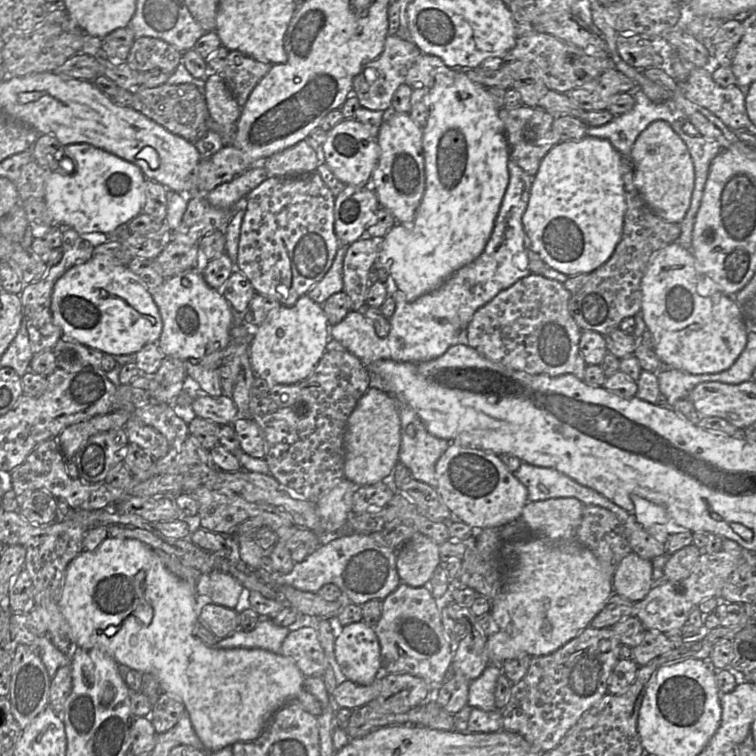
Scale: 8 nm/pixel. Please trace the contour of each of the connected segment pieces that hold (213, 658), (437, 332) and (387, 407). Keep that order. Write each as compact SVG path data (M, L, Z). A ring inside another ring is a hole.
M107 537L95 550L83 550L80 552L67 566L59 605L64 618L70 626L71 639L77 647L84 649L98 648L110 655L118 664L126 665L141 673L152 674L157 679L163 693L179 698L190 717L195 733L208 752L221 750L237 742L252 742L256 740L273 714L290 702L296 702L298 695L303 690L305 676L291 659L281 653L275 654L259 648L217 649L203 643L195 635L195 626L199 620L196 586L192 586L173 575L163 563L161 557L139 540Z
M511 158L507 167L509 181L491 236L483 252L474 261L448 277L440 288L414 301L407 301L404 293L400 290L395 291L391 297L395 301L396 308L391 318L389 318L390 332L387 337L378 337L375 332L374 322L370 322L362 312L358 311L350 311L340 323L330 326L330 337L358 357L365 366L377 360L408 363L427 362L442 356L451 346L465 343L467 328L475 312L490 302L501 291L511 287L518 280L531 273L527 255L529 244L523 230L522 216L527 208L533 177L525 173Z
M370 387L350 414L344 435L344 478L359 486L390 479L399 462L401 423L398 403L385 392Z

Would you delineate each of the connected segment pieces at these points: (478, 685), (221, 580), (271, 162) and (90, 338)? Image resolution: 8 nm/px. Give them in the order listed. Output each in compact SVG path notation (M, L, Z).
M489 663L483 673L469 683L467 705L484 711L497 710L495 689L498 677L503 673L499 664Z
M214 570L209 574L208 596L212 603L235 608L243 585L229 573Z
M302 140L266 159L262 164L270 177L290 177L316 171L323 161L321 150L315 150Z
M93 255L56 281L51 312L64 336L111 356L138 353L147 344L157 343L163 328L159 309L143 281L104 255Z

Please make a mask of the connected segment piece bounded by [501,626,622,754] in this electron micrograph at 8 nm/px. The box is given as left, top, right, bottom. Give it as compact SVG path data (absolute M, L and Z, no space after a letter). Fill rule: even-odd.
M589 626L555 652L531 657L527 674L518 683L512 684L509 701L501 710L503 730L523 736L532 750L538 754L557 747L583 713L608 693L609 677L614 666L621 659L621 645L611 628L595 629Z

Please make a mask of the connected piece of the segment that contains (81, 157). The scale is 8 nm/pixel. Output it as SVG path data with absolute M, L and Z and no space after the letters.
M88 143L65 145L64 154L72 159L74 172L63 174L63 170L58 166L56 171L51 171L46 178L44 201L53 224L70 227L79 234L109 233L142 212L146 177L138 166Z

